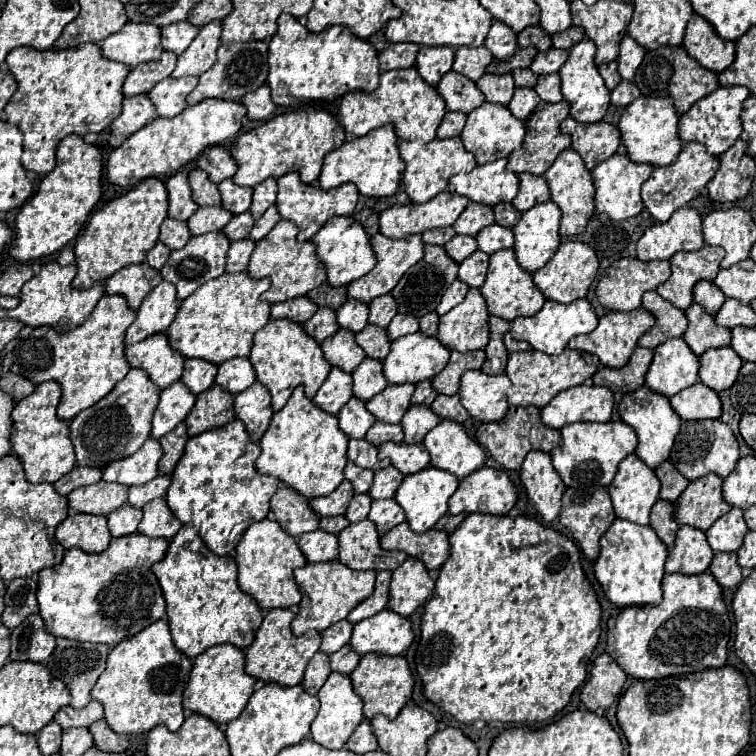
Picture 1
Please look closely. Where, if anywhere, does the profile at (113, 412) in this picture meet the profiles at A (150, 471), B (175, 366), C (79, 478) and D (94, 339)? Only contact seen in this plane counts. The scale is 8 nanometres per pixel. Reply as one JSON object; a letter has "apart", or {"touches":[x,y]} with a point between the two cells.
{"A":{"touches":[128,455]},"B":{"touches":[148,376]},"C":{"touches":[89,466]},"D":{"touches":[102,397]}}

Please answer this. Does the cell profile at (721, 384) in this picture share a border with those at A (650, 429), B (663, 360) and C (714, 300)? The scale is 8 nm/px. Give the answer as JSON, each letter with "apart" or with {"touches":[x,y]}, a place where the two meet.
{"A":"apart","B":{"touches":[699,368]},"C":"apart"}

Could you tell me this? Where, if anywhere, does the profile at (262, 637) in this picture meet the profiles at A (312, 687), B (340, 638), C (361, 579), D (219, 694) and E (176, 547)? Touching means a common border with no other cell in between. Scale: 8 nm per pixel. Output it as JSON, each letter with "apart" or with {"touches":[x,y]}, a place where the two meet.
{"A":{"touches":[307,665]},"B":{"touches":[321,640]},"C":{"touches":[300,634]},"D":{"touches":[246,670]},"E":{"touches":[258,629]}}

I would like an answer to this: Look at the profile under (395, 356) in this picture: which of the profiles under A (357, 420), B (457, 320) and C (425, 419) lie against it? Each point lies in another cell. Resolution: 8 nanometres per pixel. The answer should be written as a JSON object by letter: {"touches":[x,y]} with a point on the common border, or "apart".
{"A":"apart","B":{"touches":[442,343]},"C":"apart"}

